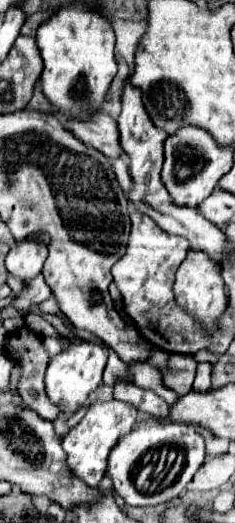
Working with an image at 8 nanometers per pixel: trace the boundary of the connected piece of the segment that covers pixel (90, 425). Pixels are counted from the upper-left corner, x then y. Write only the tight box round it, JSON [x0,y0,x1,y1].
[62,399,138,487]

